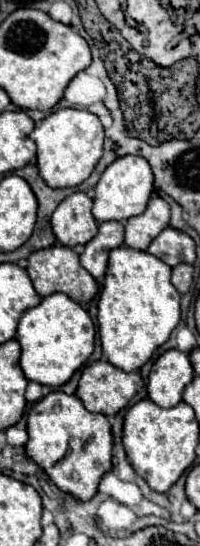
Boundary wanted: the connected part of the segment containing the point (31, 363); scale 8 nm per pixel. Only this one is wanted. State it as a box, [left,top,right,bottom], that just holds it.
[16,293,96,387]

